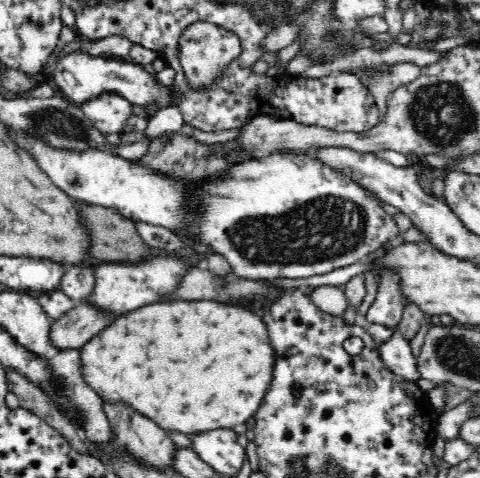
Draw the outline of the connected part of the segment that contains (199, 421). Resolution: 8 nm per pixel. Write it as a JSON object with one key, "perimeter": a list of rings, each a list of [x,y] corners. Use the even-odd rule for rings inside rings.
{"perimeter":[[[177,301],[177,303],[145,305],[141,309],[131,311],[125,317],[119,317],[115,325],[110,325],[105,331],[90,339],[80,348],[80,352],[81,359],[84,360],[85,380],[89,381],[100,396],[117,395],[117,399],[125,399],[125,403],[133,403],[133,407],[137,407],[139,411],[156,420],[159,427],[164,430],[176,430],[187,436],[195,431],[207,431],[207,429],[233,429],[255,417],[272,387],[273,375],[276,374],[277,369],[277,354],[279,354],[272,344],[271,331],[265,321],[264,313],[247,307],[229,307],[215,301]]]}

